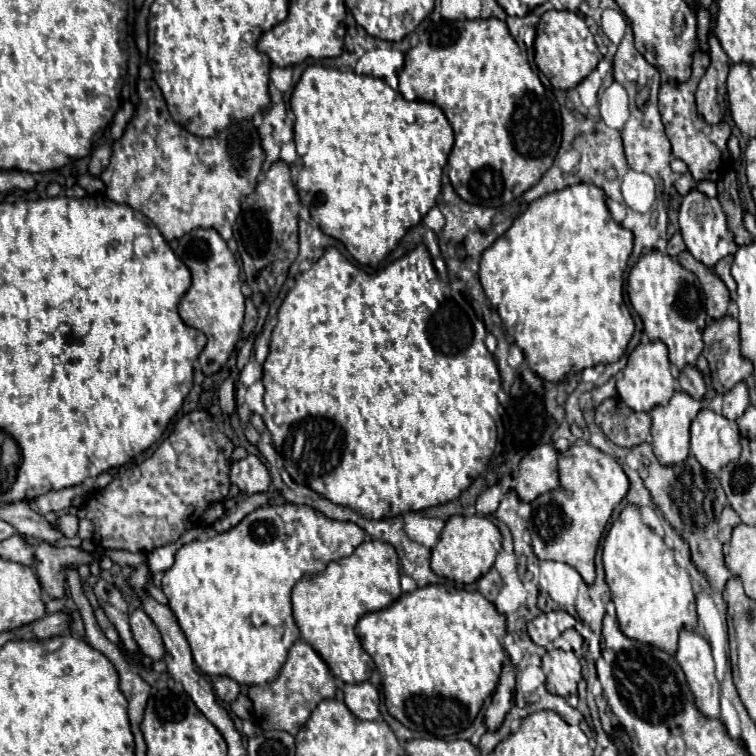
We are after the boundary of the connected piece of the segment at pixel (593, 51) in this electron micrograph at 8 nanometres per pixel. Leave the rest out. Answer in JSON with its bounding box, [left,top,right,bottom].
[534,11,602,89]

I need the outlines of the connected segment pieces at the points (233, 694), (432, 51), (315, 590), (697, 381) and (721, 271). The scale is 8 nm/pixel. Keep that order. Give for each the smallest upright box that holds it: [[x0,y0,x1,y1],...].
[[214,677,240,705],[398,17,562,207],[292,539,400,683],[678,367,706,401],[714,255,736,297]]

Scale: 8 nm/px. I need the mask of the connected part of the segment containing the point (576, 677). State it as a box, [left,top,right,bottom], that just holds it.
[542,649,582,697]

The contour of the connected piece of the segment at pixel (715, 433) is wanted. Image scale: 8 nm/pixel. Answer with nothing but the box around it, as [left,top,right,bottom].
[690,409,740,473]

